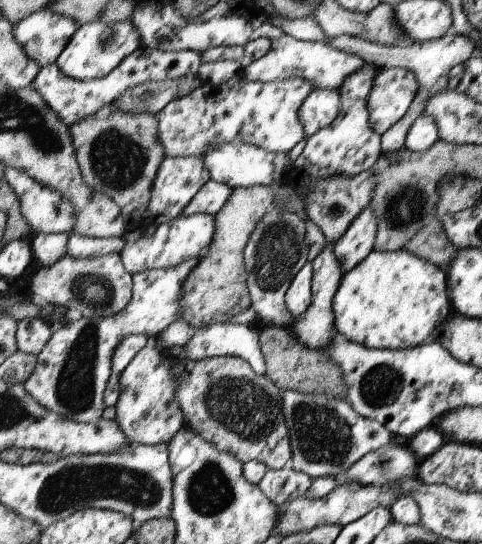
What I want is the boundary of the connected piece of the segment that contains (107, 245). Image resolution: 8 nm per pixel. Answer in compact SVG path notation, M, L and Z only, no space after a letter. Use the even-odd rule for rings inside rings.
M71 233L67 244L67 254L77 259L106 256L107 254L121 254L122 249L128 244L124 236L93 239Z

